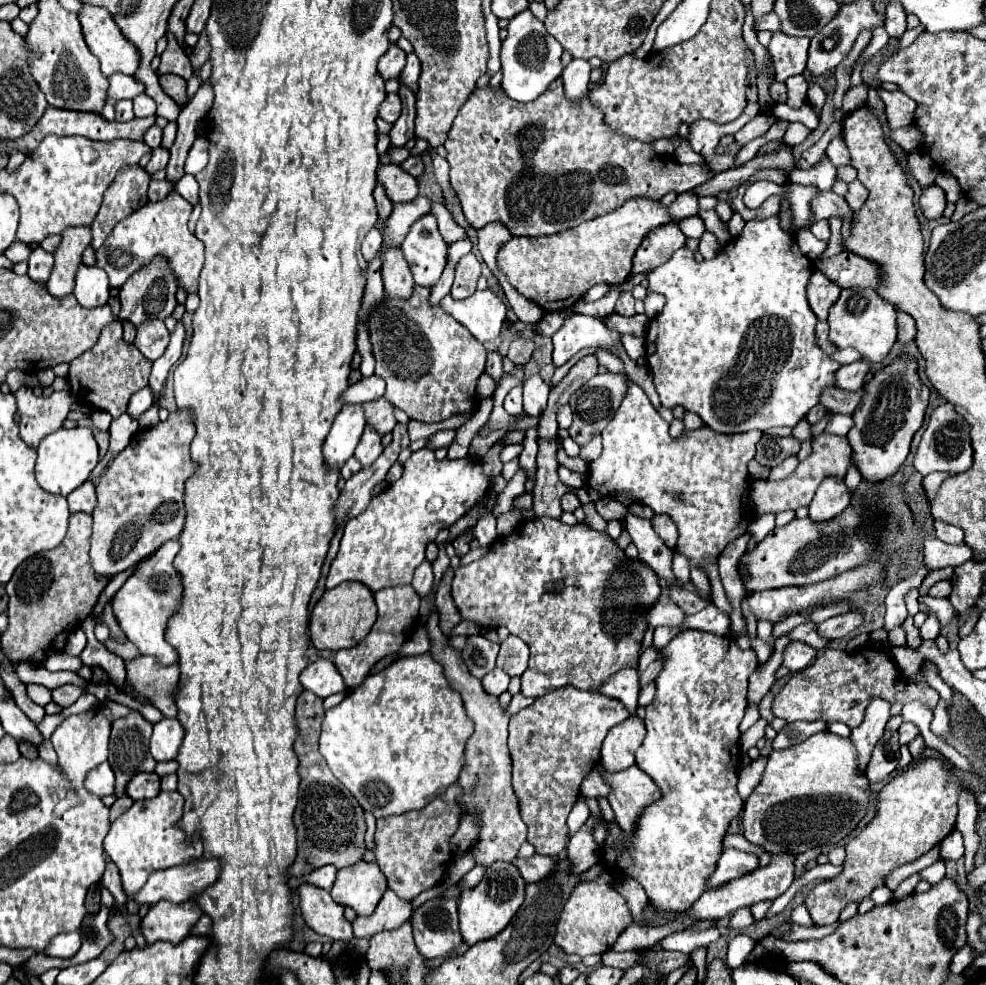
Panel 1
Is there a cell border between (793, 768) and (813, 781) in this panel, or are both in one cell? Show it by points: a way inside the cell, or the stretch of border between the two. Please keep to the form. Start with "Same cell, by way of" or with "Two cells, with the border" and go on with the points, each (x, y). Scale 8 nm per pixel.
Same cell, by way of (805, 771)

